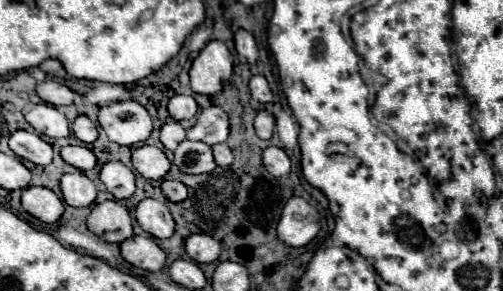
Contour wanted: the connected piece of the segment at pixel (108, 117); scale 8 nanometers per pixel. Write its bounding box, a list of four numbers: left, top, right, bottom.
[98,100,152,146]

